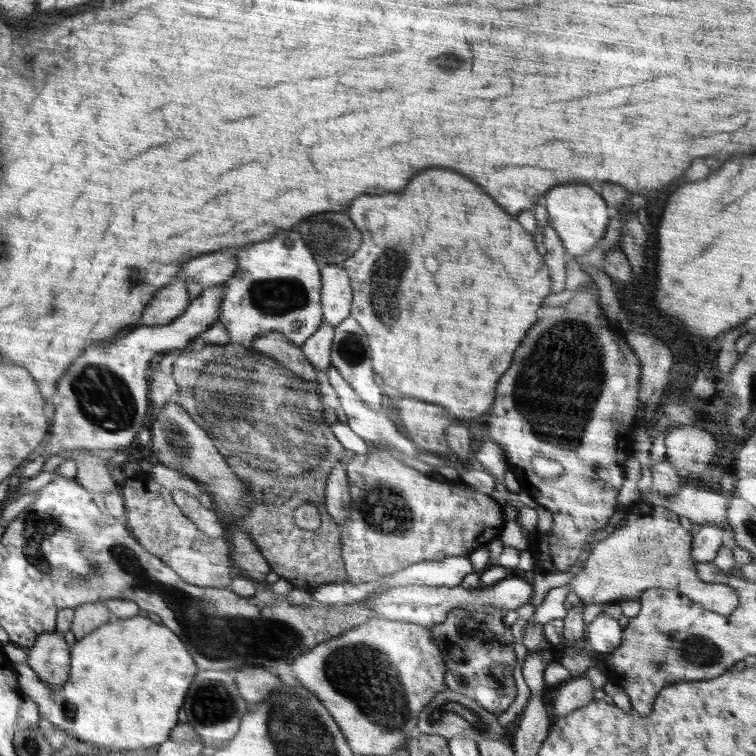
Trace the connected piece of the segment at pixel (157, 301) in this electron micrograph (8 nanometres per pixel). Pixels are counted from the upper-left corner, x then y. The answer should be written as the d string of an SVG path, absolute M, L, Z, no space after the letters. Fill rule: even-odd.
M174 279L172 284L163 286L146 306L140 324L144 326L162 326L178 318L191 300L187 284L182 279Z

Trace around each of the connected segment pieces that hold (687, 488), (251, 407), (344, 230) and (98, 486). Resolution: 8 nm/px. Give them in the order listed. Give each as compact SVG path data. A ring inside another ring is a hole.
M686 483L678 488L678 493L674 497L658 495L656 488L650 486L640 492L639 502L668 508L679 516L686 516L692 523L704 525L711 522L716 526L721 526L723 535L728 540L732 540L735 538L735 534L727 517L732 495L730 492L723 494L710 492L710 490Z
M232 342L205 345L199 352L185 349L174 362L173 377L179 388L176 401L192 416L198 427L213 438L214 446L250 492L252 501L247 506L249 514L237 518L236 522L239 529L253 538L254 544L269 562L271 571L276 572L281 581L288 582L294 590L300 588L312 592L330 582L348 582L349 576L341 557L341 530L327 513L324 490L331 470L342 456L348 457L350 454L324 422L322 414L325 406L319 390L308 390L300 377L294 376L284 366L278 366L274 358L246 344ZM256 498L262 498L264 504L258 506ZM304 504L312 504L320 512L321 523L316 530L300 528L294 520L294 510Z
M338 212L306 218L298 226L298 234L319 263L320 270L326 265L342 264L362 244L358 228L346 214Z
M80 448L80 455L76 456L73 459L77 464L77 475L75 476L75 478L81 484L81 486L84 487L84 489L86 489L86 491L88 491L88 493L91 496L95 494L100 494L102 495L102 497L104 497L104 495L106 495L108 491L114 491L114 490L120 492L119 484L117 484L114 481L114 479L112 479L112 477L110 476L110 473L108 473L108 468L106 467L106 462L104 462L104 459L102 459L101 457L90 455L90 453L85 453L85 451L92 451L92 450L87 450L87 448Z

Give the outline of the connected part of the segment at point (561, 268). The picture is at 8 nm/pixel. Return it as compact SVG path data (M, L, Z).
M549 223L544 229L544 246L546 254L543 256L546 266L550 269L551 274L551 292L561 292L565 288L566 265L569 259L568 252L564 248L554 227Z

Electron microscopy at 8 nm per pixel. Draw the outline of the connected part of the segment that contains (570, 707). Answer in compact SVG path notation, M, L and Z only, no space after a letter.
M586 675L571 678L556 688L553 715L557 718L586 706L594 698L592 681Z

